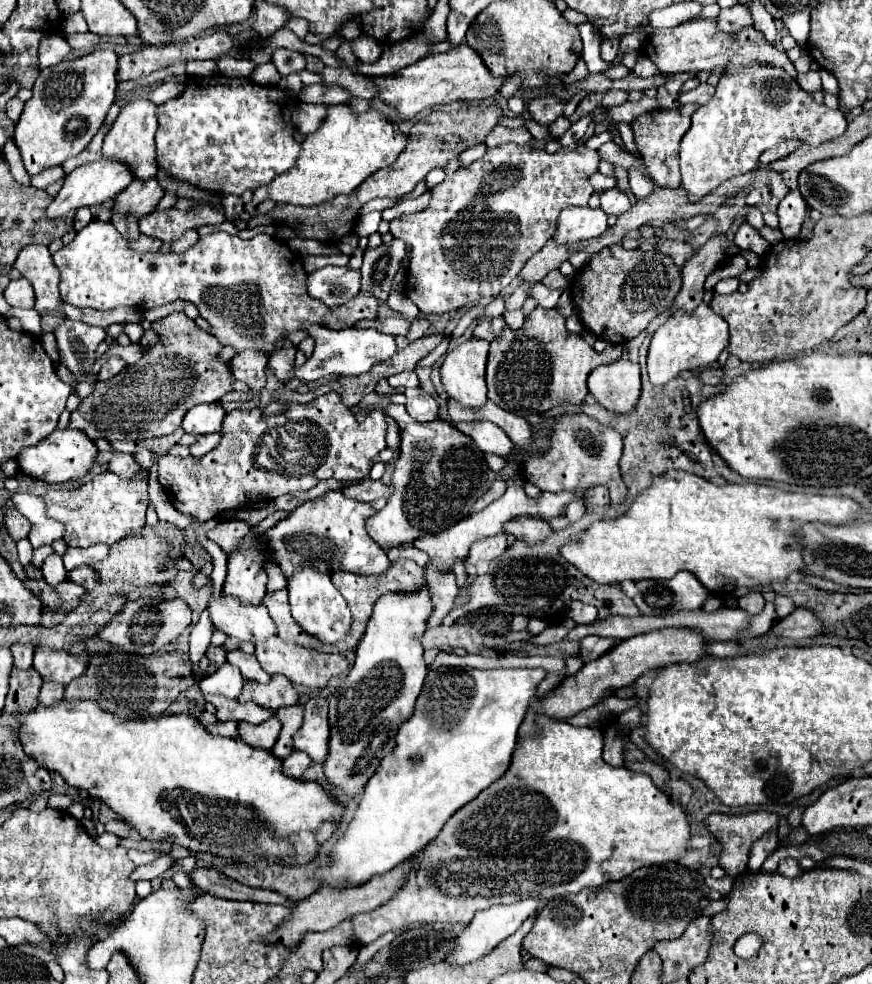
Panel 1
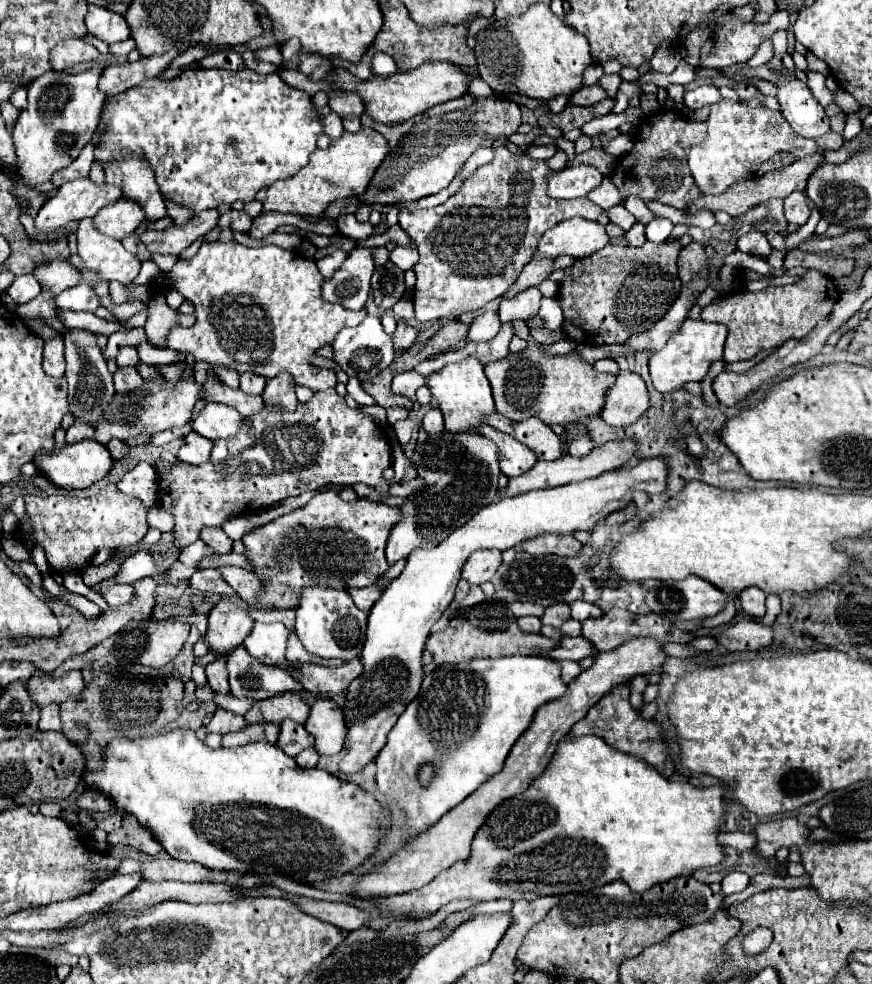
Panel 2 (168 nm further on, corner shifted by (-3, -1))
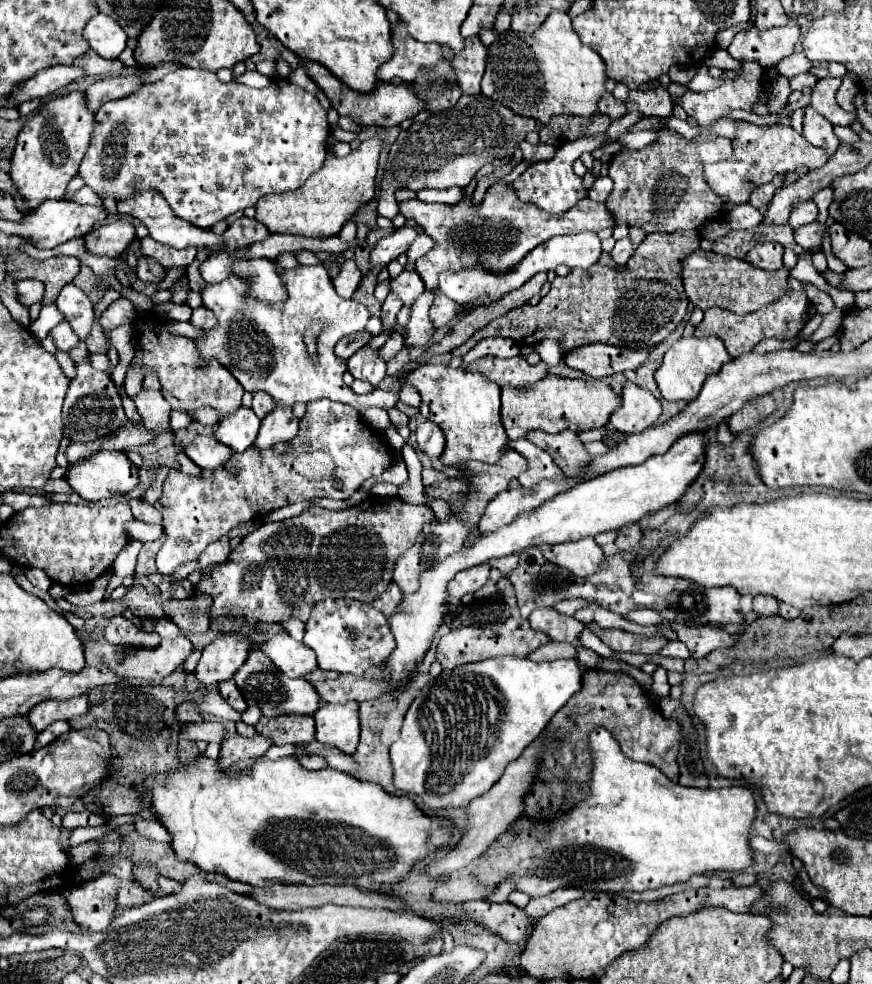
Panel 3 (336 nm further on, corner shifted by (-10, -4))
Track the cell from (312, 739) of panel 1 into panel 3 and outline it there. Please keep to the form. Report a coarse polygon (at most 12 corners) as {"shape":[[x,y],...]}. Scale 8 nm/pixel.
{"shape":[[358,702],[324,704],[314,714],[316,740],[354,754]]}

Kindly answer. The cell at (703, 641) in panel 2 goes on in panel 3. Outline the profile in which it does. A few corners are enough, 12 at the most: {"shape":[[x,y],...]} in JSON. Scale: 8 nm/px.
{"shape":[[670,640],[658,656],[690,658],[686,644]]}

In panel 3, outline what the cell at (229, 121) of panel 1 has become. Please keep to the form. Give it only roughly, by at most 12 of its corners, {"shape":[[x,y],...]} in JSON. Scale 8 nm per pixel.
{"shape":[[178,68],[94,114],[78,168],[198,228],[322,166],[326,112]]}

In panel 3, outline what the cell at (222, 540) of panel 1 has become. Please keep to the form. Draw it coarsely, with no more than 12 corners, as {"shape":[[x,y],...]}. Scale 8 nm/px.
{"shape":[[228,536],[212,542],[198,558],[204,572],[230,554]]}

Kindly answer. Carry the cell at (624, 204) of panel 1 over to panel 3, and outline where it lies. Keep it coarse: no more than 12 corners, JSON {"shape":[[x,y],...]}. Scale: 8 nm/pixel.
{"shape":[[598,176],[588,190],[588,198],[604,202],[612,192],[612,180]]}

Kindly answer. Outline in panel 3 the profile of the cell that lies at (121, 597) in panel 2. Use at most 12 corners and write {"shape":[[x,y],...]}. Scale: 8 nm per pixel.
{"shape":[[158,620],[154,624],[160,638],[182,636],[172,620]]}

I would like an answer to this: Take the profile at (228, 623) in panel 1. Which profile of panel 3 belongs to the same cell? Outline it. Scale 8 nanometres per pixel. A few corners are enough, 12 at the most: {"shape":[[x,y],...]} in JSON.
{"shape":[[276,634],[262,652],[290,678],[318,670],[316,654],[290,634]]}

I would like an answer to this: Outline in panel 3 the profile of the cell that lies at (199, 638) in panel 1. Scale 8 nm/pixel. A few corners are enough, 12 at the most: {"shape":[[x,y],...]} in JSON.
{"shape":[[206,692],[204,714],[224,722],[240,722],[240,714],[232,710],[222,696]]}

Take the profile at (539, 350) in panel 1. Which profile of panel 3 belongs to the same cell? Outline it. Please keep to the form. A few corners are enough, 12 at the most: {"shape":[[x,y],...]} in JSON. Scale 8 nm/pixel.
{"shape":[[600,380],[502,388],[510,440],[606,426],[622,398]]}

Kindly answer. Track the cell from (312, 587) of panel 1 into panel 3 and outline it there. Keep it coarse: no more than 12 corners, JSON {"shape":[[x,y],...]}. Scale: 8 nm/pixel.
{"shape":[[372,604],[314,606],[304,644],[322,670],[362,676],[396,646]]}

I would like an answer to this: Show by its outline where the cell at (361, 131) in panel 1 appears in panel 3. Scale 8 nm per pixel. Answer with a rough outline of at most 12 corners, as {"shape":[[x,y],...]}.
{"shape":[[370,138],[296,192],[268,194],[272,234],[330,238],[374,198],[382,140]]}

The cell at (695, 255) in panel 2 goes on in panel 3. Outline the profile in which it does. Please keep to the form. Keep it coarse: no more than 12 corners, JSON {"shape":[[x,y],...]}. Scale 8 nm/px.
{"shape":[[696,250],[682,264],[700,310],[752,314],[788,290],[788,270]]}

